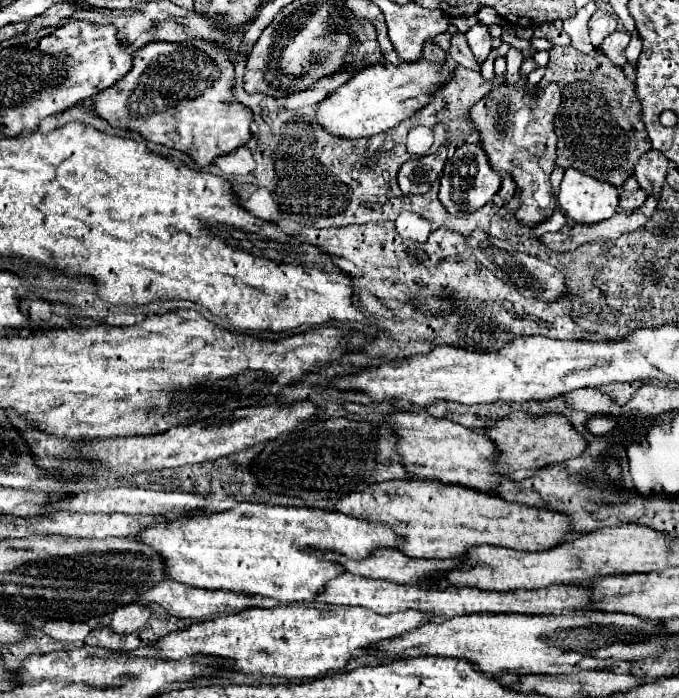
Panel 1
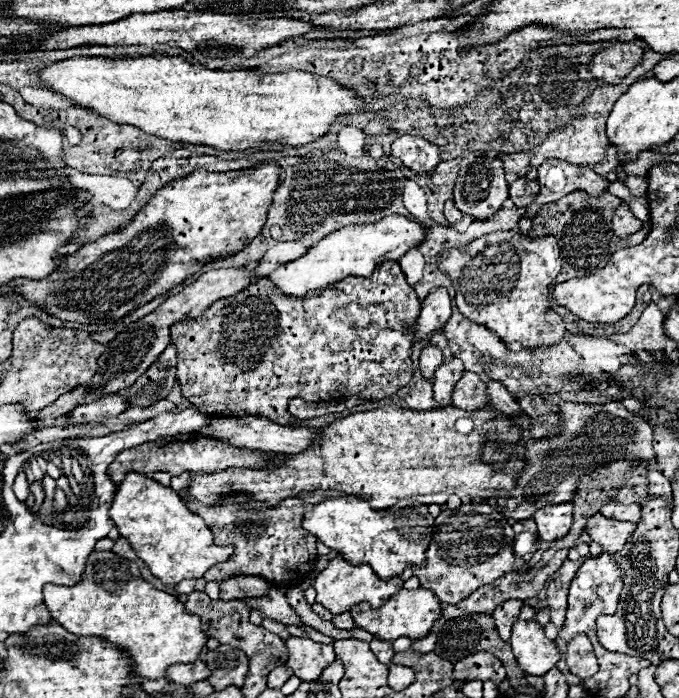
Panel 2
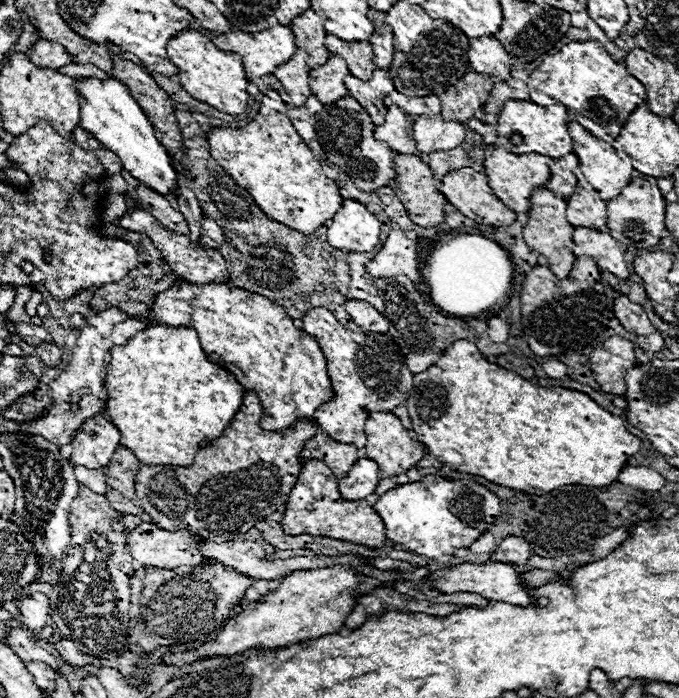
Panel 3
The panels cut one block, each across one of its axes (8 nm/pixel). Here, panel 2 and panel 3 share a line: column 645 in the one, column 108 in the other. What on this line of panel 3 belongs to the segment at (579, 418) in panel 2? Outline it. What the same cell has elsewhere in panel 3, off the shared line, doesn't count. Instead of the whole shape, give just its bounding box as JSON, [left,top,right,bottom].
[70,414,120,470]

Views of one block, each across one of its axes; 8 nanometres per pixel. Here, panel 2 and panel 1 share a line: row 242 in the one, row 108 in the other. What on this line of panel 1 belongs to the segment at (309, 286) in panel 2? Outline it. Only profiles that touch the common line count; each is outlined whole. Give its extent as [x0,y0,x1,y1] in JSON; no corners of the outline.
[316,60,448,140]

